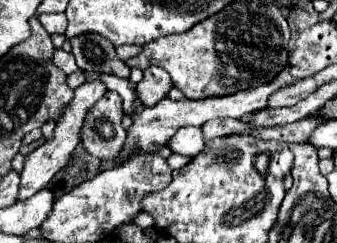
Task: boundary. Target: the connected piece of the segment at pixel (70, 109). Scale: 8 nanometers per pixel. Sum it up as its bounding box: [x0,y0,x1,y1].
[19,79,105,201]

